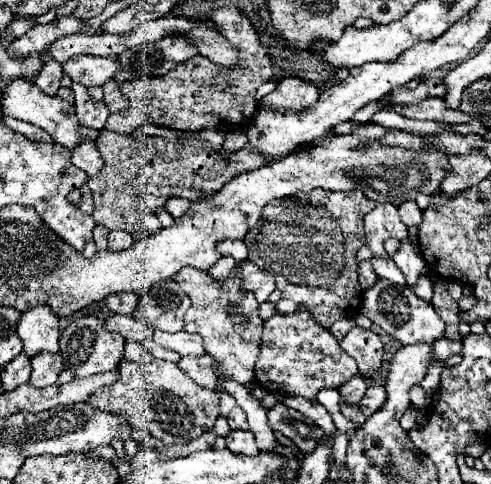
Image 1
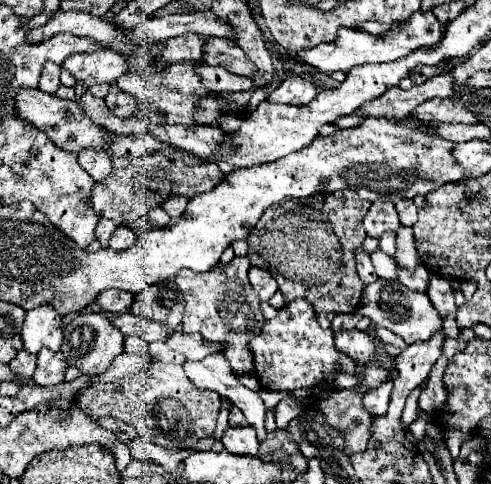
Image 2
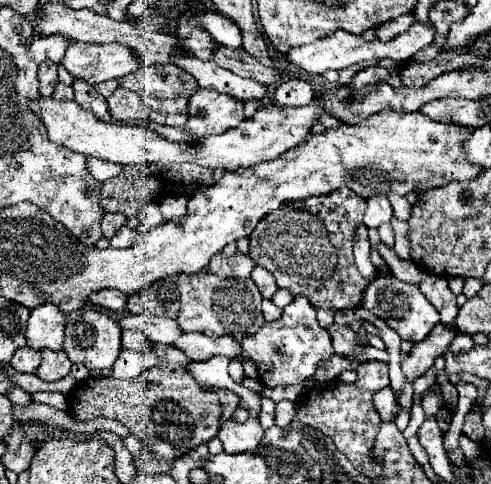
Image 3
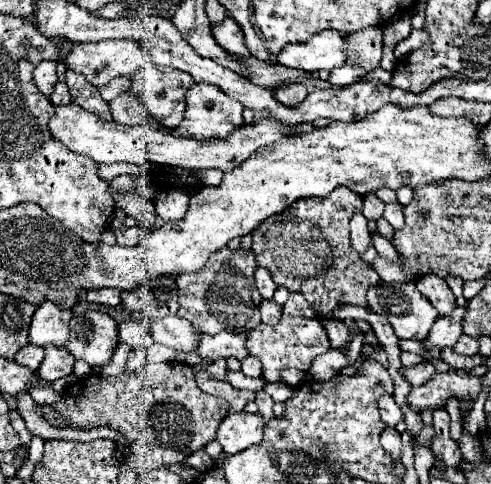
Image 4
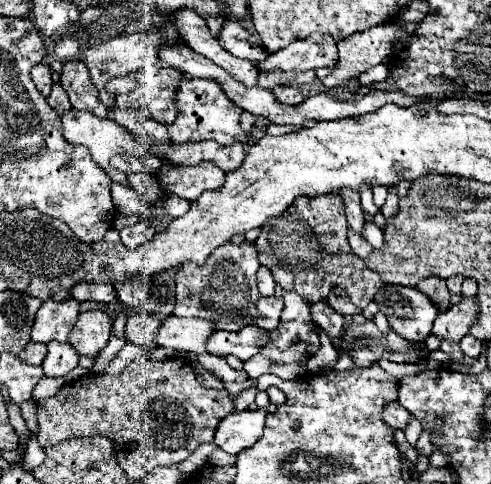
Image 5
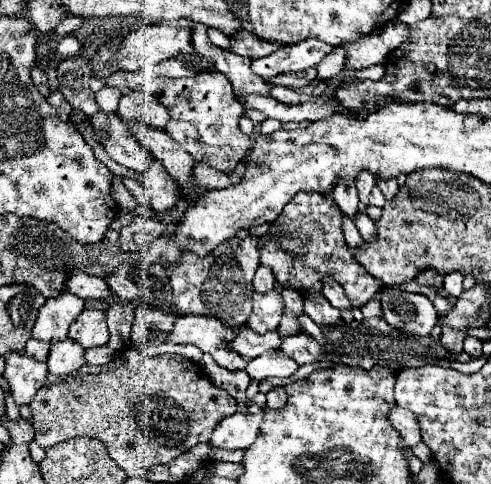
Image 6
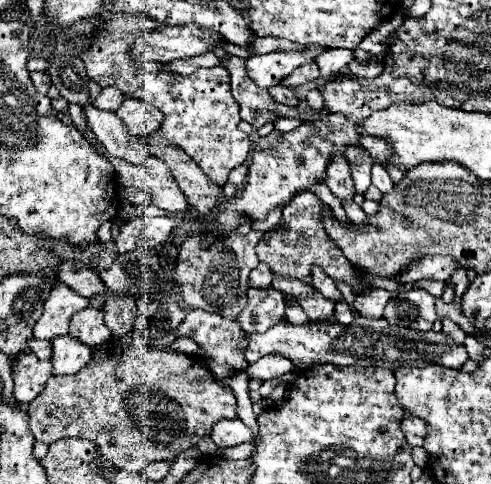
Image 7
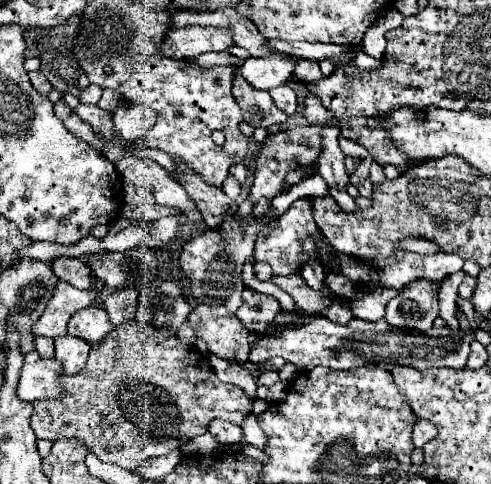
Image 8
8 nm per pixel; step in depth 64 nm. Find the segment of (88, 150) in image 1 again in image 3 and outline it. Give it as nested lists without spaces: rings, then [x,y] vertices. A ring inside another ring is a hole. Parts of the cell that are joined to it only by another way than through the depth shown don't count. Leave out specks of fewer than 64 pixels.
[[[86,158],[86,164],[88,164],[88,172],[90,172],[98,182],[106,182],[108,178],[116,176],[116,174],[122,170],[120,164],[112,164],[112,162],[106,162],[106,160]]]

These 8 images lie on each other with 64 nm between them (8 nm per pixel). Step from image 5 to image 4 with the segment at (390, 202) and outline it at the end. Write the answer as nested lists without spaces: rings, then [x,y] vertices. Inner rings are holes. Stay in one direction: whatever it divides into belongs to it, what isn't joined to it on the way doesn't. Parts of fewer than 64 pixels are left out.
[[[386,204],[384,218],[392,224],[392,228],[396,228],[396,230],[404,228],[404,214],[402,214],[402,208],[398,204]]]

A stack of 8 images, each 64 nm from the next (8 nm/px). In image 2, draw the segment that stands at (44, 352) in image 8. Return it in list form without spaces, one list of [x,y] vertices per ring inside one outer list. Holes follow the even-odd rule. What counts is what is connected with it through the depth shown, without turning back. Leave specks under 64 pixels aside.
[[[20,350],[18,356],[8,366],[10,366],[12,374],[20,378],[20,382],[28,380],[28,378],[32,378],[34,368],[36,368],[36,356],[30,354],[30,352],[26,352],[26,350]]]

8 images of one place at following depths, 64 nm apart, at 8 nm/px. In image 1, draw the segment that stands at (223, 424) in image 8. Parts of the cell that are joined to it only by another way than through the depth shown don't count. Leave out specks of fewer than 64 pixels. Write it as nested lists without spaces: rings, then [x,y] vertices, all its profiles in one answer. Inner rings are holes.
[[[234,430],[226,436],[228,440],[228,450],[234,454],[244,454],[244,456],[258,456],[260,450],[256,448],[256,440],[254,434],[248,430]]]

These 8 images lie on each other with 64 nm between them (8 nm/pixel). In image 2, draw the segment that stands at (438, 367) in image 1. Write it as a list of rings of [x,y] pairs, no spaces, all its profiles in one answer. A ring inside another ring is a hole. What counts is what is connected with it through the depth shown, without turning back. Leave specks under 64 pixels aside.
[[[426,379],[419,387],[414,389],[406,400],[406,404],[401,416],[401,426],[403,429],[408,428],[410,424],[417,418],[418,414],[418,398],[420,391],[423,390],[428,384]]]

